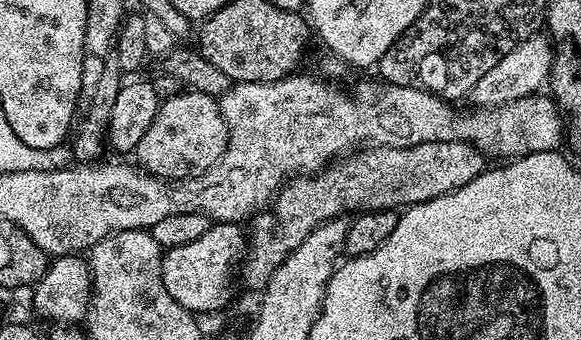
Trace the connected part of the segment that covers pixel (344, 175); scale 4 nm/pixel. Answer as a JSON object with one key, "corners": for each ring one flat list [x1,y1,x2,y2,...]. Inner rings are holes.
{"corners":[[433,140,405,146,378,142,372,146,375,148,366,147,359,147,355,156,343,155,321,171,287,179,273,199,274,213,264,210,253,217,240,266,240,276,242,272,242,280,250,289,263,291,272,274,316,226,347,214,385,208,402,210,435,200,472,182,488,164,487,157,464,140]]}

